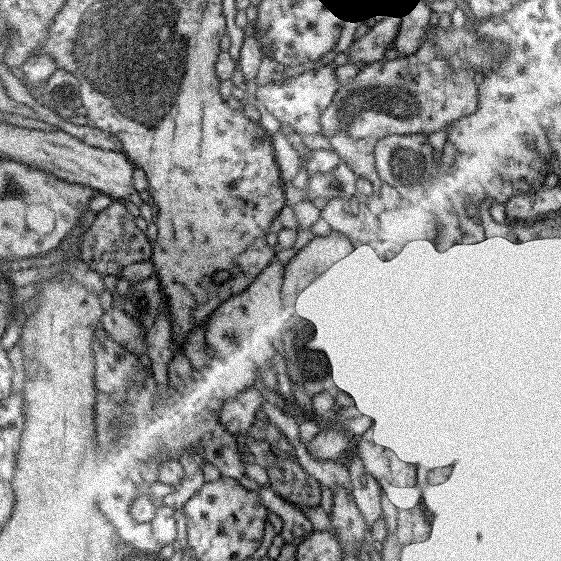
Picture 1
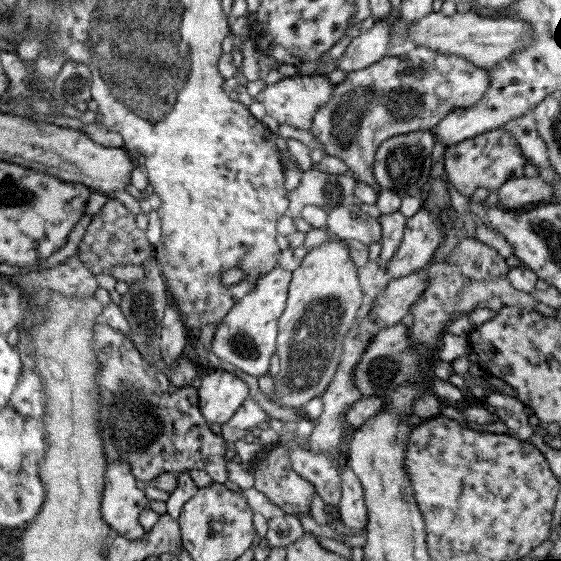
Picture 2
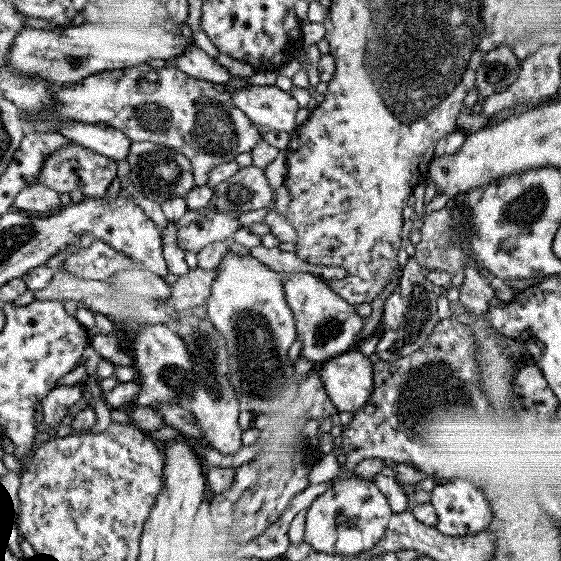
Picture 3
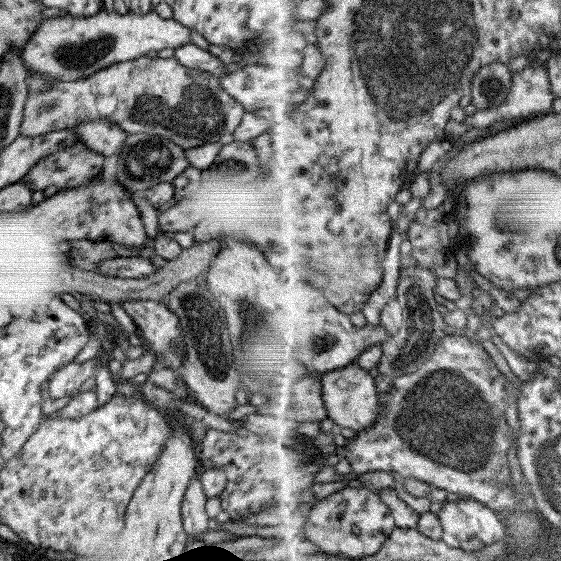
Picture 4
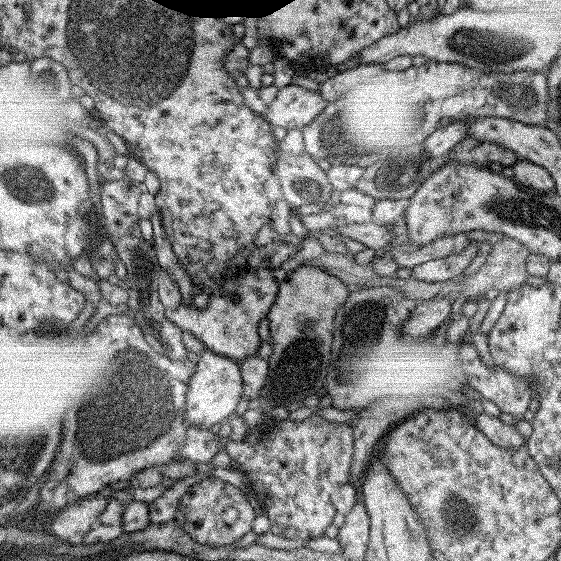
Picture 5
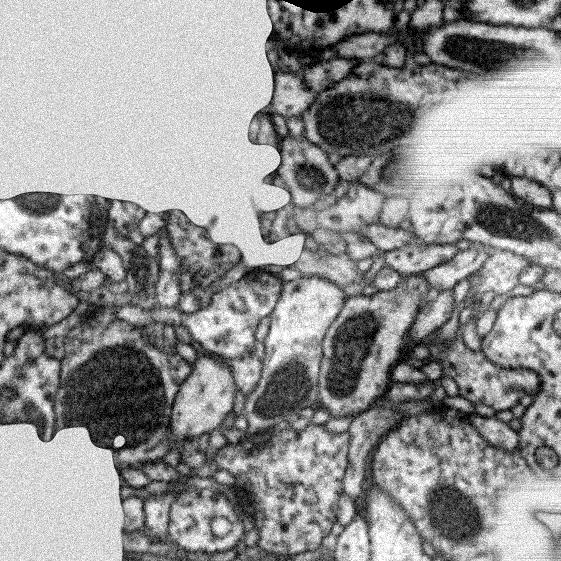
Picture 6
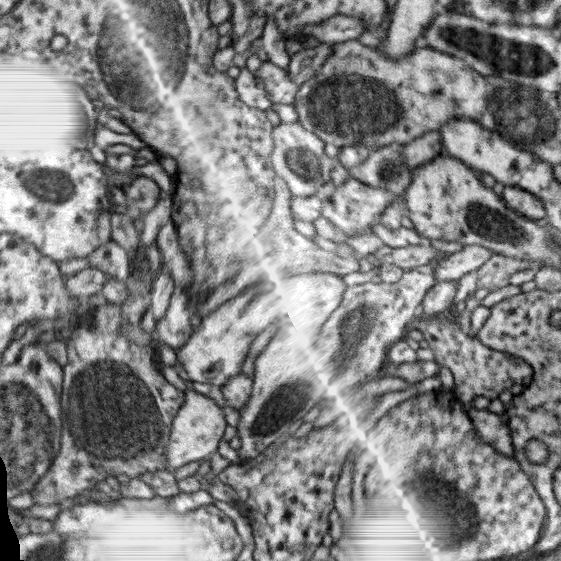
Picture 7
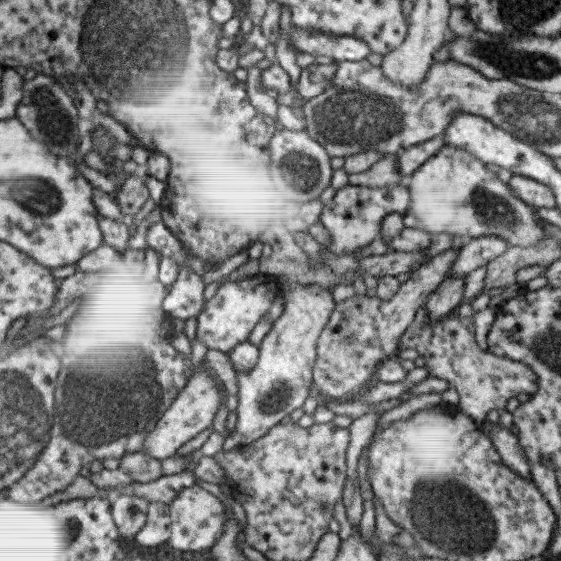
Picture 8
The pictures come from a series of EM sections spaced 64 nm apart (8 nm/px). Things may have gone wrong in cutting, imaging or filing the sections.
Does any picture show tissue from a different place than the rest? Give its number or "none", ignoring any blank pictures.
none

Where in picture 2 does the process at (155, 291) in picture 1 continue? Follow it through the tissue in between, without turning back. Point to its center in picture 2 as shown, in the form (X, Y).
(143, 308)

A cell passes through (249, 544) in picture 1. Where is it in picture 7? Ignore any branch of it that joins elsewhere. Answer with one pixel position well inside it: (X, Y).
(205, 532)

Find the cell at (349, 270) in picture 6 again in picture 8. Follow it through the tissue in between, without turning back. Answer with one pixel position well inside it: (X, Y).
(287, 258)

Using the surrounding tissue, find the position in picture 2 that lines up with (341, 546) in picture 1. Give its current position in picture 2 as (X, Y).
(327, 545)

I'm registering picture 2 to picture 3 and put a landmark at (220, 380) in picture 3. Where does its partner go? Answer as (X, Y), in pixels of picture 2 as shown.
(340, 369)

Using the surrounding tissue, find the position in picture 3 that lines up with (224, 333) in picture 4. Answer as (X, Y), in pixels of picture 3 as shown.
(228, 356)

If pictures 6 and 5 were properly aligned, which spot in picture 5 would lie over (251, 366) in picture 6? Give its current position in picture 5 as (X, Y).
(254, 359)

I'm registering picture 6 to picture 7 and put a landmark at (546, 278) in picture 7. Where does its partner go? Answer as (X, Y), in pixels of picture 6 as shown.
(555, 275)

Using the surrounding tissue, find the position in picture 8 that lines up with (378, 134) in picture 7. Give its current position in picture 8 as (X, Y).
(385, 143)

